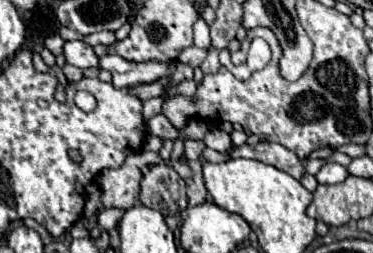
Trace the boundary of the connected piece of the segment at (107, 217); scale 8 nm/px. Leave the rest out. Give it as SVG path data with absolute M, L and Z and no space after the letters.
M105 208L105 210L99 212L99 226L105 228L105 230L111 230L111 228L117 226L121 216L123 216L123 210L119 210L119 208Z

